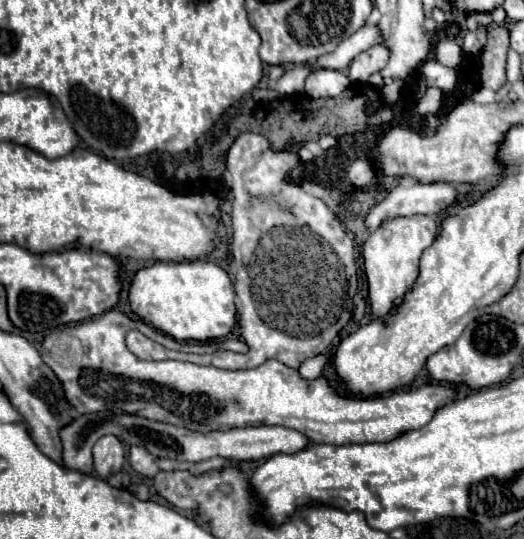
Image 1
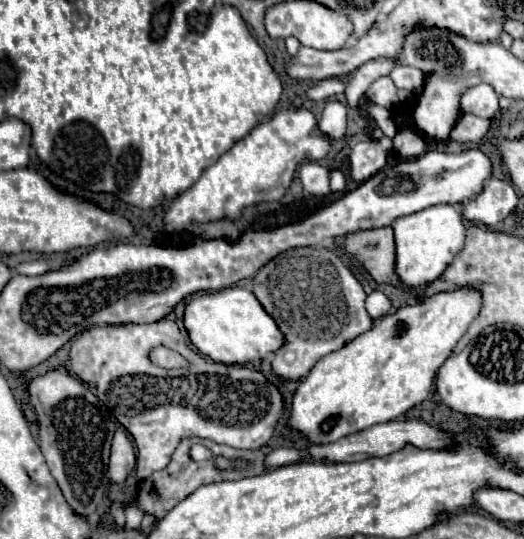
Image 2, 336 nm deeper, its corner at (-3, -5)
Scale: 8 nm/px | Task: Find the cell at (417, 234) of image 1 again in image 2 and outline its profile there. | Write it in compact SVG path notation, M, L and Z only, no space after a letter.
M432 205L420 213L396 219L392 227L396 235L396 273L408 287L436 281L464 247L466 227L460 209L454 205Z

